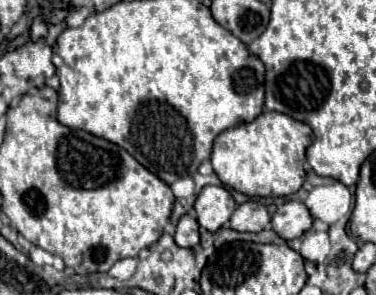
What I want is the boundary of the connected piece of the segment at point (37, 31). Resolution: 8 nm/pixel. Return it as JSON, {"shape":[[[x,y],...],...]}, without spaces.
{"shape":[[[38,16],[34,19],[31,28],[30,28],[30,39],[32,41],[37,41],[41,37],[47,34],[48,25],[44,21],[43,17]]]}

